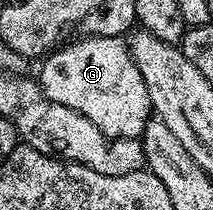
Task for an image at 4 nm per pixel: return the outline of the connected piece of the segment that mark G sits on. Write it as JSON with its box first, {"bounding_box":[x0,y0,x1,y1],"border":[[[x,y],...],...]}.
{"bounding_box":[36,36,152,139],"border":[[[82,36],[79,39],[79,42],[67,41],[61,48],[41,59],[42,71],[36,74],[38,85],[42,87],[48,100],[64,104],[64,108],[72,108],[88,116],[88,120],[92,120],[92,124],[96,124],[96,128],[100,128],[100,132],[104,132],[108,137],[141,139],[144,128],[152,120],[150,97],[144,78],[140,76],[140,70],[132,60],[127,43],[122,38]]]}

